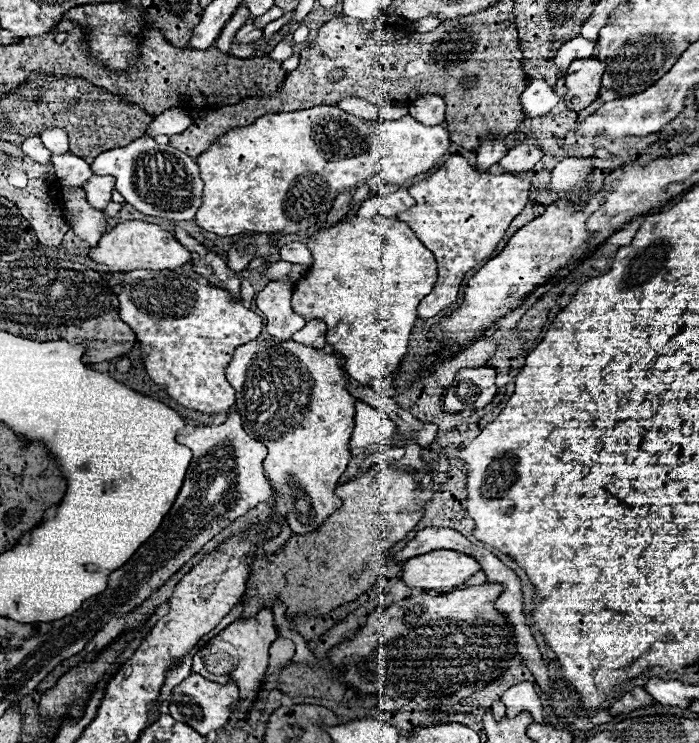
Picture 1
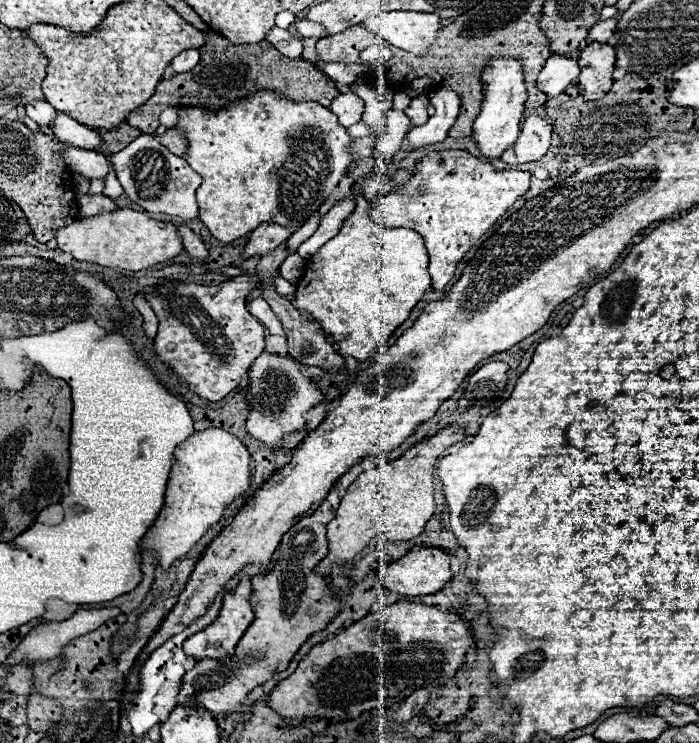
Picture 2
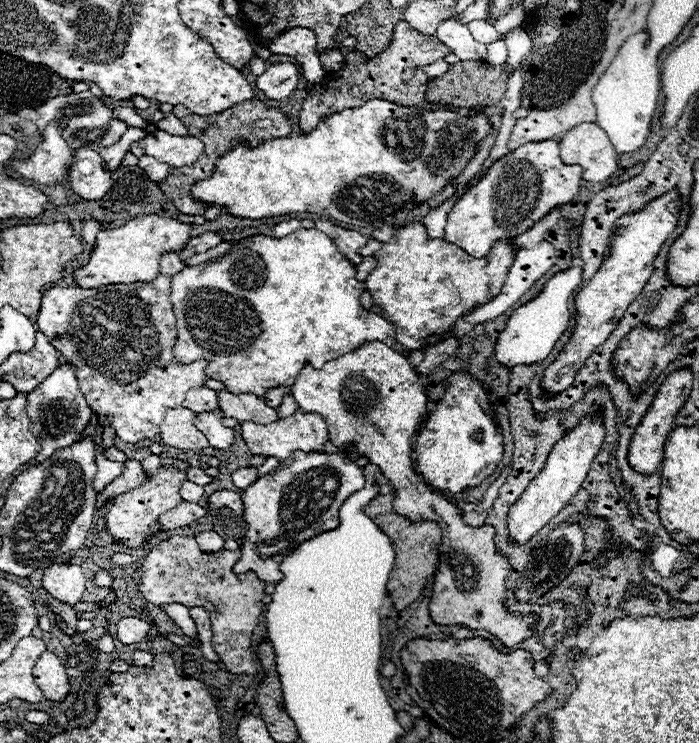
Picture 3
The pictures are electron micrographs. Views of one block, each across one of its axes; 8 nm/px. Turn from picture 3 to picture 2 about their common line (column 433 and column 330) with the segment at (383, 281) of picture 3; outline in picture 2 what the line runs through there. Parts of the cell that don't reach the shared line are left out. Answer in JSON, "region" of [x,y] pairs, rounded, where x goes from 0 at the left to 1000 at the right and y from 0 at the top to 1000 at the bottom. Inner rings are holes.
{"region":[[[509,261],[509,269],[509,283],[489,299],[486,312],[438,350],[435,371],[426,380],[418,412],[443,423],[458,436],[461,447],[472,452],[472,460],[481,466],[486,479],[504,479],[509,485],[526,487],[535,482],[535,476],[557,468],[549,460],[575,433],[584,431],[589,415],[604,404],[615,388],[615,371],[607,320],[587,307],[555,307],[535,299],[526,288],[524,266]]]}

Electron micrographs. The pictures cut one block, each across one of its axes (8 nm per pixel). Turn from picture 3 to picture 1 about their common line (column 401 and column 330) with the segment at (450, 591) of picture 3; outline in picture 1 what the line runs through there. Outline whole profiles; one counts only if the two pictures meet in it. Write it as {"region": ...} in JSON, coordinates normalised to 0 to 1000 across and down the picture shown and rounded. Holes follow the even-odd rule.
{"region":[[[358,458],[338,468],[329,490],[320,498],[323,511],[338,525],[338,549],[346,560],[349,579],[361,592],[375,595],[383,603],[383,614],[375,622],[383,649],[401,662],[409,684],[409,703],[421,719],[455,711],[455,703],[466,700],[486,681],[486,670],[478,665],[484,643],[501,622],[501,584],[506,576],[506,541],[498,528],[498,509],[489,498],[489,482],[484,476],[464,476],[461,471],[441,468],[423,460],[369,460]]]}

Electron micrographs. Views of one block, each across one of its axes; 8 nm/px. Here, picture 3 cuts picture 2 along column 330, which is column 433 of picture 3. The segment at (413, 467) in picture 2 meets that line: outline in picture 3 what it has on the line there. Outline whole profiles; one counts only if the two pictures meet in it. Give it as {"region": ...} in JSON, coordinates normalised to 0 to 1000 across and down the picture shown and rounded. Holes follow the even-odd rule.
{"region":[[[564,662],[541,665],[524,678],[521,689],[524,689],[524,694],[529,694],[549,713],[549,719],[558,724],[558,729],[567,740],[567,756],[564,756],[564,767],[561,767],[558,783],[555,783],[555,799],[564,810],[564,818],[578,821],[601,802],[604,791],[609,789],[609,781],[624,770],[621,762],[627,759],[627,738],[629,738],[632,716],[629,716],[627,703],[621,703],[621,700],[589,703],[581,694],[567,692],[561,686],[564,670],[567,670]]]}

